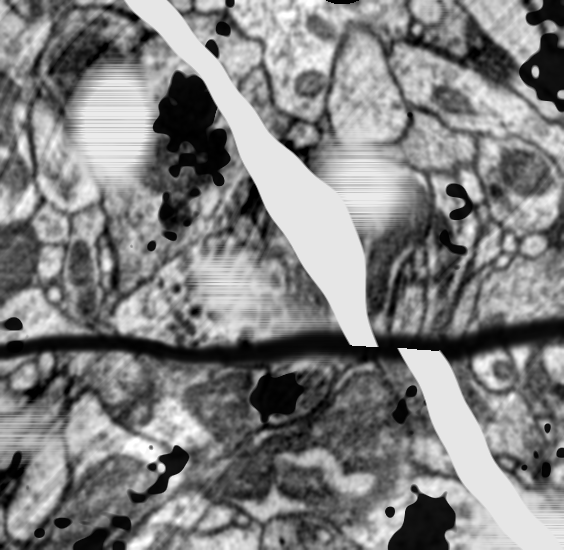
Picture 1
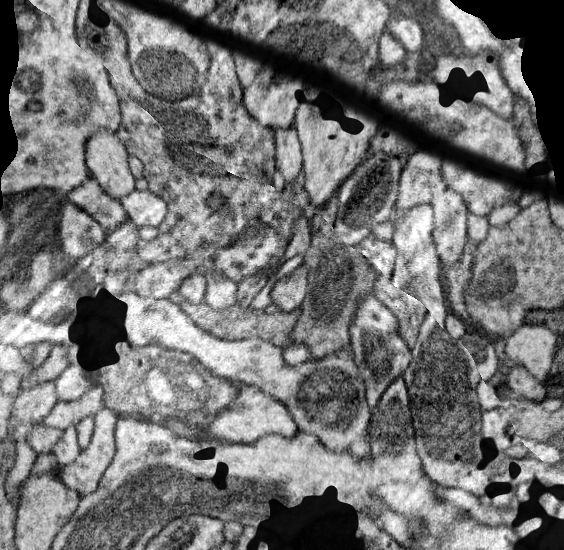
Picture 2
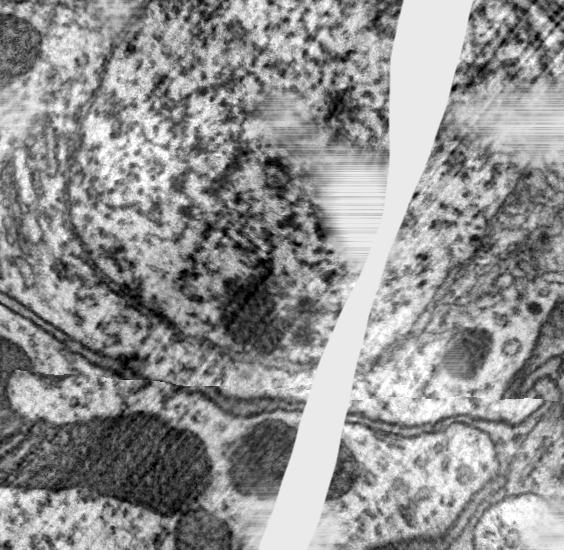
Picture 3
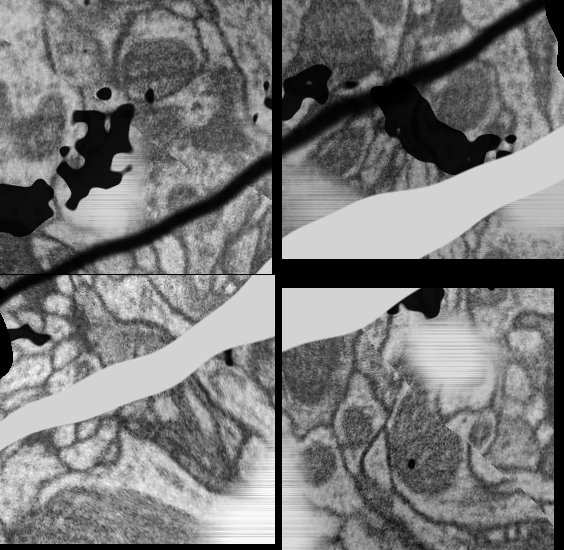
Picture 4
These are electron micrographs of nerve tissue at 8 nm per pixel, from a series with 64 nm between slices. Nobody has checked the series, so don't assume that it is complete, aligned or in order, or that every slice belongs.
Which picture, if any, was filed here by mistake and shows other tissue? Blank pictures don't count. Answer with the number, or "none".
3

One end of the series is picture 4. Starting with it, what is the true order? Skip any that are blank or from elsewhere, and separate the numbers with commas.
4, 2, 1

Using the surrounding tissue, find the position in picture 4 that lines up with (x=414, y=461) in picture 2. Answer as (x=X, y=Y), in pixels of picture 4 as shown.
(x=395, y=501)

